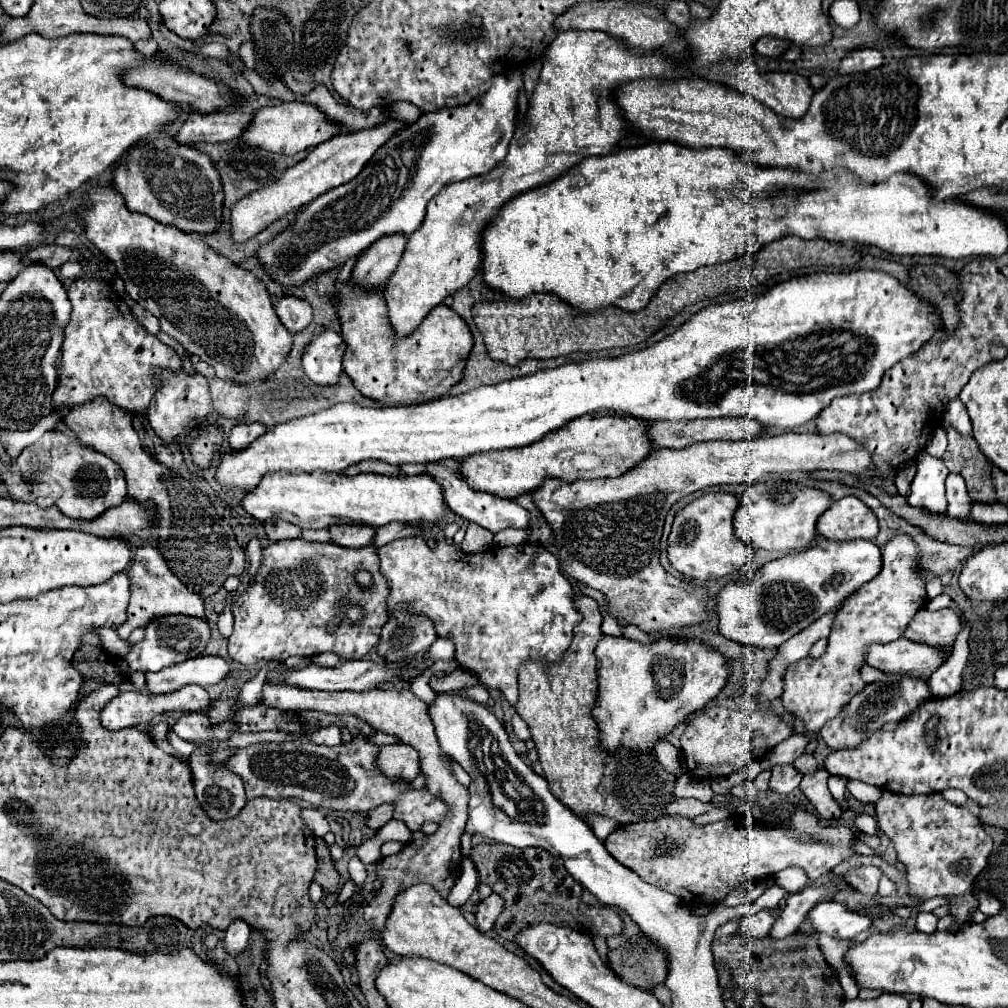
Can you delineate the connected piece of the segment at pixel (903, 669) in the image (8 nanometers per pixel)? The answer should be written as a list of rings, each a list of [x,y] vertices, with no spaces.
[[[900,637],[892,643],[868,645],[864,659],[870,667],[876,667],[884,673],[906,673],[922,679],[928,679],[944,661],[940,649],[914,643],[906,637]]]

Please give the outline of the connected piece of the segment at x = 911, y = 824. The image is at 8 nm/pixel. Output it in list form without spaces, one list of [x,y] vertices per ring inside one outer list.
[[[880,789],[874,809],[880,831],[890,837],[898,859],[906,865],[910,893],[922,899],[956,895],[956,901],[950,905],[950,913],[958,919],[958,923],[970,923],[970,913],[978,907],[972,883],[986,867],[992,851],[992,839],[984,831],[980,819],[966,807],[948,803],[942,793],[904,795]]]

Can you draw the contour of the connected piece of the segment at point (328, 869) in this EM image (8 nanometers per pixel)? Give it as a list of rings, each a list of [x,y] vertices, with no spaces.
[[[316,837],[316,857],[318,857],[318,869],[314,875],[314,883],[318,883],[324,891],[334,893],[338,889],[340,877],[338,871],[334,869],[334,859],[330,857],[330,849],[322,837]]]

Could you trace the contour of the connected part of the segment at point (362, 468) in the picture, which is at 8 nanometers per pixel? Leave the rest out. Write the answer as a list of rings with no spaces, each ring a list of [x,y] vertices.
[[[366,461],[366,463],[358,463],[358,465],[354,465],[354,467],[348,467],[344,473],[346,473],[346,475],[358,475],[358,473],[398,475],[400,469],[398,469],[398,467],[390,467],[388,463],[382,463],[382,461]]]

